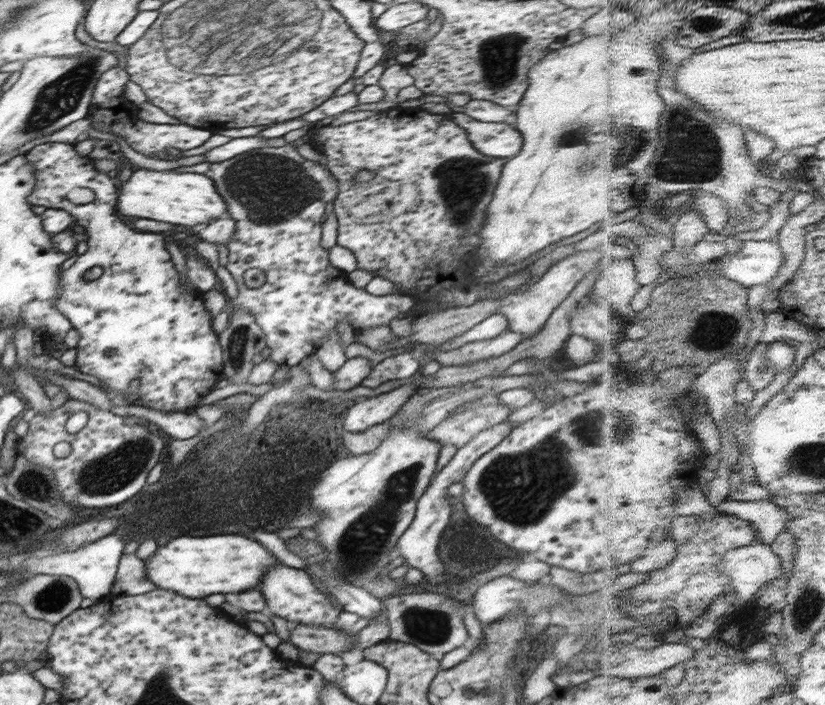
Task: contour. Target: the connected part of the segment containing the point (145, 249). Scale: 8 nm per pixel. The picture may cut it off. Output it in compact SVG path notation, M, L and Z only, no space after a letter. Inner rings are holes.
M50 142L37 145L25 154L26 160L34 165L35 177L37 178L36 186L29 196L30 204L45 206L47 209L60 209L70 212L74 218L78 218L78 222L86 228L86 234L88 234L88 250L86 254L82 254L68 270L60 272L61 290L58 296L53 296L53 307L68 318L74 330L81 336L78 346L76 347L77 359L74 367L80 370L80 372L84 372L84 374L96 376L103 386L107 386L109 390L116 390L125 398L127 392L129 392L130 381L134 380L134 378L139 378L140 385L137 390L137 396L139 396L139 400L141 400L141 405L146 408L163 410L164 412L195 410L196 407L193 406L195 406L199 400L202 400L206 394L211 392L212 386L221 379L223 374L223 350L219 343L219 335L217 335L214 330L215 322L213 322L210 313L204 306L203 292L196 288L188 288L183 282L180 282L180 277L178 277L178 271L175 269L171 254L168 252L166 246L164 246L166 240L164 240L162 234L156 232L134 232L134 230L132 230L130 238L126 238L126 236L128 236L128 234L126 234L126 228L128 228L128 226L126 226L126 224L118 218L118 214L116 214L116 196L118 196L118 194L116 194L116 184L106 176L106 173L102 173L95 169L93 160L90 159L90 157L80 157L74 147L75 145L69 143ZM74 188L90 188L90 190L94 190L96 200L90 202L90 204L82 204L82 206L72 204L66 196L68 196L68 192L74 190ZM94 266L102 267L103 272L100 278L96 278L92 281L83 279L84 274L91 268L94 268Z

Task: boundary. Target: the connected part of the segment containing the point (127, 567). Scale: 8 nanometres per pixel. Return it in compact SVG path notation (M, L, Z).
M136 554L120 558L117 575L109 597L134 596L151 590L161 589L146 578L146 565Z

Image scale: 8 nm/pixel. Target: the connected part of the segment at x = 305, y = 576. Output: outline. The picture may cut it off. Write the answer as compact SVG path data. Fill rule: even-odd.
M280 562L271 566L272 570L267 570L262 586L258 590L265 596L267 602L267 612L272 616L286 619L290 623L300 623L304 625L316 625L320 627L330 627L336 623L340 614L344 612L343 607L335 607L312 583L309 574L303 569L288 567Z

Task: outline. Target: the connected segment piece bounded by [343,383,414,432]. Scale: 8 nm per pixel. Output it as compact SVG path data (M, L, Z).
M414 384L379 394L362 403L348 406L343 420L343 430L364 432L372 426L383 423L395 416L403 404L414 394Z

